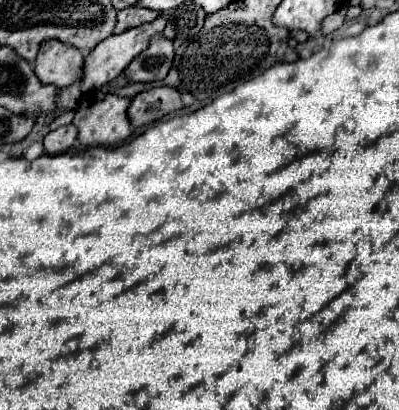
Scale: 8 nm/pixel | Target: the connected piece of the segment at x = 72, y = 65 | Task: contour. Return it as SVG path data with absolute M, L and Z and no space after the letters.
M45 40L35 58L35 74L43 84L53 84L57 88L71 86L81 80L83 54L75 46L59 40Z

